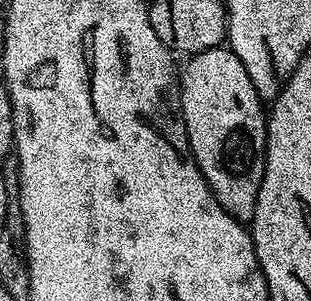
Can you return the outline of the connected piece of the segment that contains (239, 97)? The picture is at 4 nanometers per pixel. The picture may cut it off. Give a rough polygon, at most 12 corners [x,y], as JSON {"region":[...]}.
{"region":[[230,47],[181,68],[189,146],[217,202],[249,222],[264,101]]}

